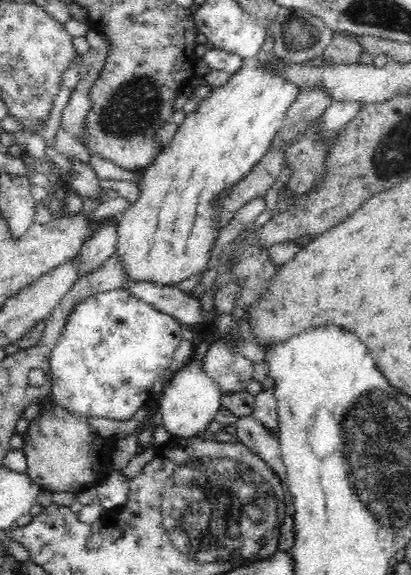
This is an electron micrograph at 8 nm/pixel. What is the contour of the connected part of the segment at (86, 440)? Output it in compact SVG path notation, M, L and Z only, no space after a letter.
M48 395L39 404L41 412L29 422L27 431L23 433L23 450L27 458L27 474L29 478L42 490L54 492L72 492L77 494L86 489L95 488L100 482L106 481L106 477L113 472L112 458L110 454L115 449L117 439L102 437L94 428L88 425L88 416L80 415L64 409L62 405L52 401L52 395Z

